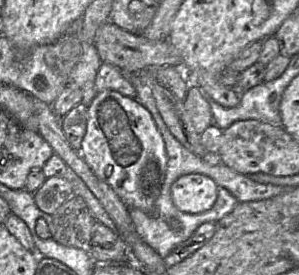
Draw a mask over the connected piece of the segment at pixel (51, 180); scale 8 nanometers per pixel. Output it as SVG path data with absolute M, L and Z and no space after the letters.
M49 177L33 193L33 198L41 211L52 215L72 195L72 184L68 178Z

